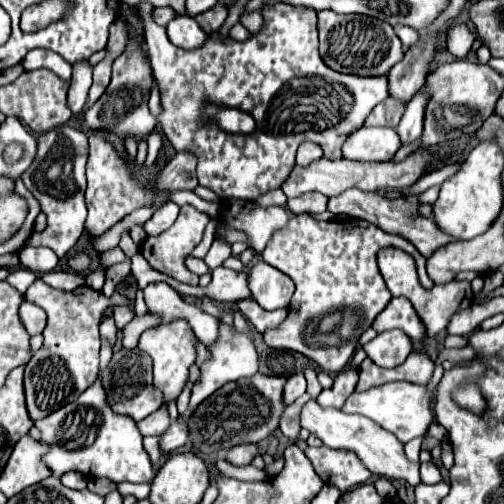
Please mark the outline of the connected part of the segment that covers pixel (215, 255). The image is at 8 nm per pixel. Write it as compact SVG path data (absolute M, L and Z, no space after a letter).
M218 237L213 240L213 244L205 256L205 264L209 266L209 270L215 270L217 266L223 264L223 260L227 260L231 256L231 244L225 238Z

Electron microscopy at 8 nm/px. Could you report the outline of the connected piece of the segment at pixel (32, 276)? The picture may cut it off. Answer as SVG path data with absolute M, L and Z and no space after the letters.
M17 268L17 270L13 270L11 274L9 274L9 278L7 278L7 282L11 284L11 286L15 286L21 294L25 294L25 290L37 280L39 276L35 274L35 272L31 272L31 270L25 270L25 268Z

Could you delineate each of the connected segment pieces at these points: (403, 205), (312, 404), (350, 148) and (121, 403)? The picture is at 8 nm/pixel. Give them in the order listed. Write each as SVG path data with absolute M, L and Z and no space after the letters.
M345 190L345 194L337 194L333 198L329 198L329 212L337 214L347 214L351 218L361 218L367 220L375 226L379 226L385 232L393 232L399 234L403 238L407 238L411 244L417 246L417 250L429 258L429 254L433 254L437 248L455 242L453 238L449 238L447 234L441 234L441 230L437 230L437 224L433 222L433 218L425 218L419 214L419 196L407 196L407 198L395 198L389 200L385 198L383 192L377 194L365 194L363 190Z
M309 400L301 410L301 428L321 438L325 446L353 450L363 460L363 464L377 476L385 476L389 480L405 480L411 486L417 486L421 482L419 464L407 460L403 452L403 444L393 434L389 434L389 430L377 426L373 420L365 416L345 414L341 410L325 410L315 400Z
M375 126L375 128L359 128L357 132L349 134L345 146L341 148L343 158L359 160L359 162L385 162L393 158L399 150L401 140L395 128Z
M139 348L133 350L119 350L117 354L113 354L113 360L109 362L109 366L103 372L103 384L107 390L107 402L109 406L117 412L117 414L125 414L131 416L133 420L143 420L145 416L149 416L151 412L159 410L163 404L163 396L161 390L157 390L153 386L153 362L147 354L141 354Z

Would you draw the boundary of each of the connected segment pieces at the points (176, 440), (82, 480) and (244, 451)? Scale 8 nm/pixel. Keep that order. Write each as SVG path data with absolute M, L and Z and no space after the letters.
M173 422L173 424L165 430L165 434L161 436L159 448L161 448L161 452L173 452L175 448L187 444L187 440L189 440L187 428L185 428L183 424L179 424L179 422Z
M77 472L63 474L63 476L61 476L61 482L63 482L63 486L73 488L73 490L83 490L83 488L87 488L87 478L85 478L83 474L77 474Z
M241 444L241 446L233 446L227 454L225 460L233 466L247 466L257 454L257 446L255 444Z

